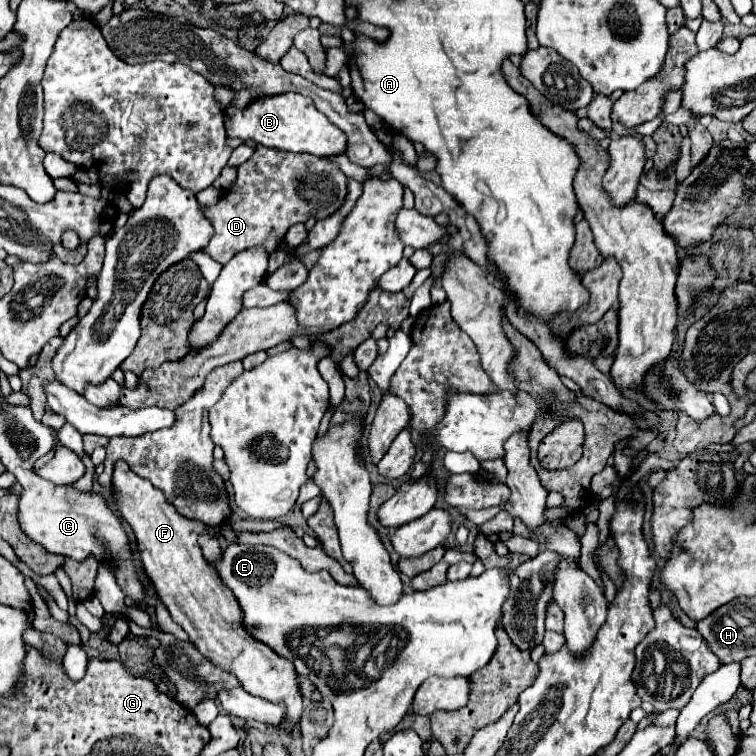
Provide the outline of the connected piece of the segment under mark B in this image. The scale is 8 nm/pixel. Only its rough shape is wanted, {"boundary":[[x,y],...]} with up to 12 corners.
{"boundary":[[312,99],[226,109],[226,137],[328,157],[346,135]]}

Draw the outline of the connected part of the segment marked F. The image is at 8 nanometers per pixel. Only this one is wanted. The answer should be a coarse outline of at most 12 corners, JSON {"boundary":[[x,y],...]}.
{"boundary":[[114,465],[110,497],[172,619],[248,693],[286,705],[298,673],[242,627],[234,593],[148,479]]}

